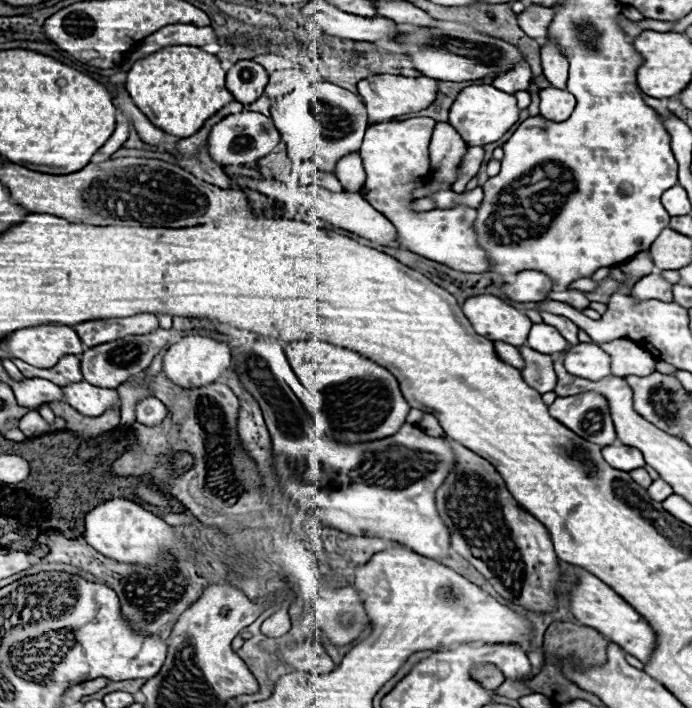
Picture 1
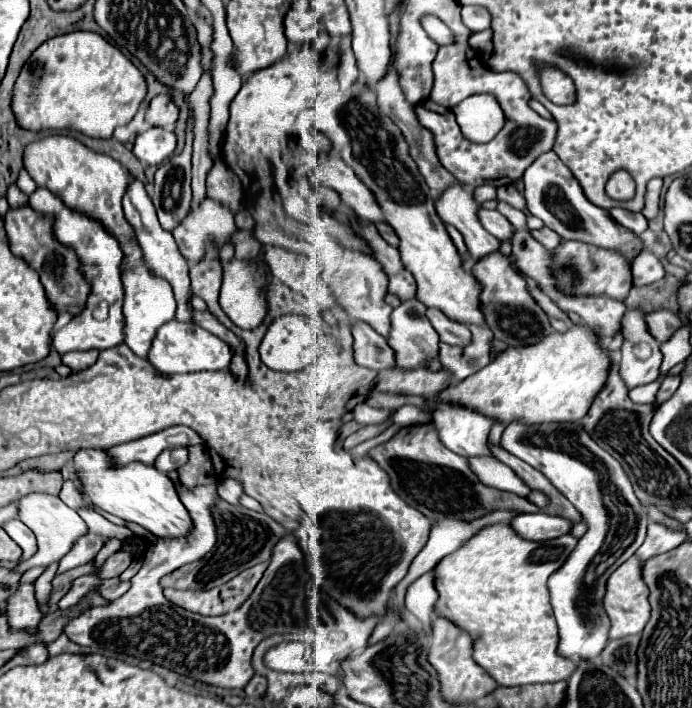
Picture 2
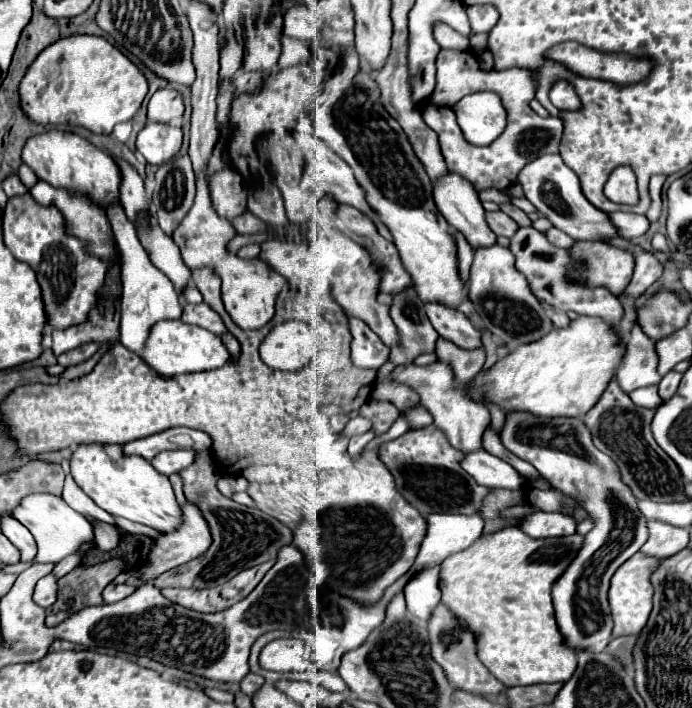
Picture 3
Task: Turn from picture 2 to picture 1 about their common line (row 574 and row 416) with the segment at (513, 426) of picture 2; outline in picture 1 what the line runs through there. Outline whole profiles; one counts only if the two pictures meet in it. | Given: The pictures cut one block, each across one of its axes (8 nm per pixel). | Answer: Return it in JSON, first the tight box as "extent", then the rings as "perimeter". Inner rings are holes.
{"extent":[548,392,616,448],"perimeter":[[[584,392],[578,396],[556,398],[548,412],[554,420],[568,426],[580,438],[594,442],[602,448],[610,446],[616,440],[608,404],[600,394]]]}

